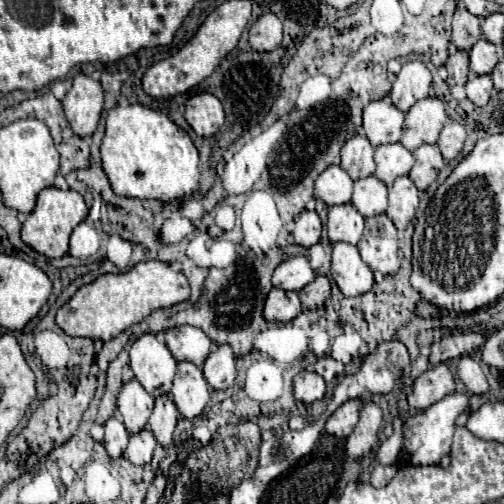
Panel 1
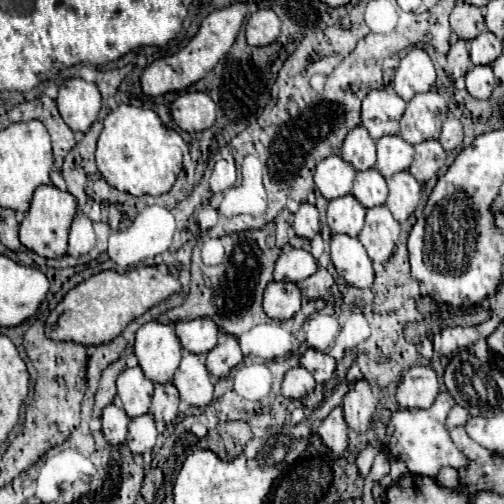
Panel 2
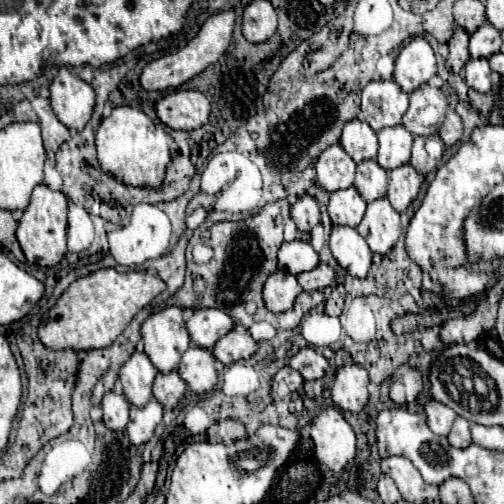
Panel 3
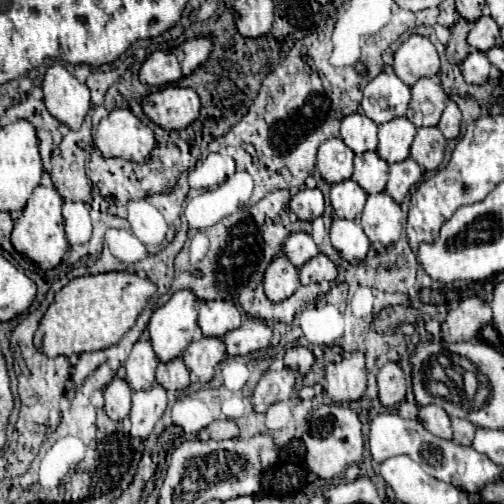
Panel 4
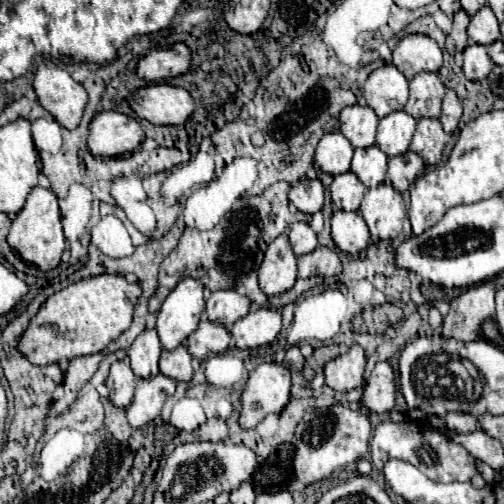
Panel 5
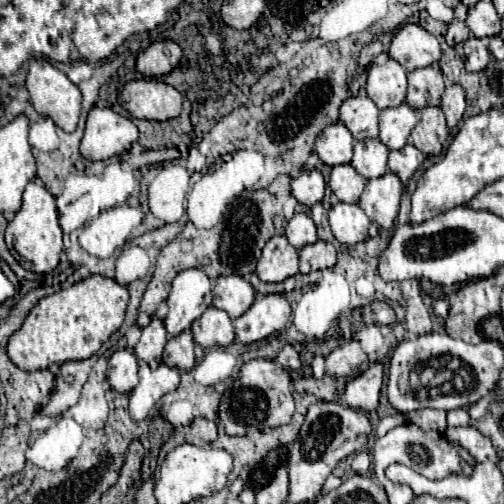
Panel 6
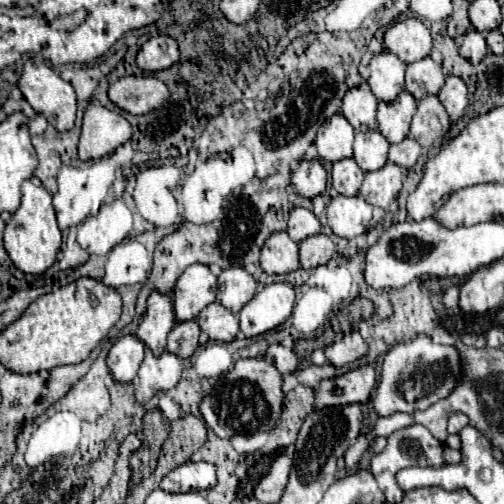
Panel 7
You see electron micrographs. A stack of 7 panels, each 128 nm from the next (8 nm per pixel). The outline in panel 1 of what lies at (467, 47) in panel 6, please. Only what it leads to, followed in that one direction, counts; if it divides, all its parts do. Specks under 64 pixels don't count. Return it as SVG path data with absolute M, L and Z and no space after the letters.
M488 74L484 76L470 76L466 82L466 94L468 98L476 104L476 106L484 106L488 104L490 92L492 92L492 78Z

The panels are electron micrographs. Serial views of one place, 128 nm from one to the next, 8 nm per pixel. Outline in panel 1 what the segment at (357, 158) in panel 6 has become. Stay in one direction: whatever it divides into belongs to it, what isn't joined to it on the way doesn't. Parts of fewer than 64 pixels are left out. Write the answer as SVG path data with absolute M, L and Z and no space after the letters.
M366 176L354 182L352 204L362 216L376 216L386 212L386 184L376 176Z

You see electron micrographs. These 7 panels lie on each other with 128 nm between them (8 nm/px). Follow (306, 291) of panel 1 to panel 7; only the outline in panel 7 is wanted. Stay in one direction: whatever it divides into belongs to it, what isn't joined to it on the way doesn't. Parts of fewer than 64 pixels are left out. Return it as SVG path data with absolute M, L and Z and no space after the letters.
M316 234L308 236L300 242L300 266L302 268L316 268L320 264L326 264L332 258L334 244L328 236Z

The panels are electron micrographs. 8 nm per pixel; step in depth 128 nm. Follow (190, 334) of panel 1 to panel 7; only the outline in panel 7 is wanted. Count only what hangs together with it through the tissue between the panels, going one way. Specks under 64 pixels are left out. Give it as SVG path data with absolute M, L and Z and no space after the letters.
M232 266L220 272L218 276L218 296L216 300L238 314L246 302L250 302L256 294L258 282L252 274L248 274L242 266Z

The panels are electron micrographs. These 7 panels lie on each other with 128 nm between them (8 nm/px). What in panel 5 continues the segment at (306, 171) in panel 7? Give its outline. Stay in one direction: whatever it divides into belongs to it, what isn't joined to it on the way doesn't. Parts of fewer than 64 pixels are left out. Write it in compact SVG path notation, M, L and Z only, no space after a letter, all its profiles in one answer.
M302 178L296 184L292 184L288 198L300 212L314 214L324 204L324 186L318 178L314 178L314 180Z

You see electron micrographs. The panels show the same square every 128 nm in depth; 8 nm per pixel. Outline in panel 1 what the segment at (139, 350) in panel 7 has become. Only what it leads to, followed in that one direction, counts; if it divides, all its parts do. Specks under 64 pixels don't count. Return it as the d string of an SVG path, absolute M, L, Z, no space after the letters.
M116 416L108 418L108 422L104 424L104 448L108 450L108 454L112 458L118 458L124 454L124 448L128 446L128 438L130 438L130 432L124 428L124 422L120 422Z

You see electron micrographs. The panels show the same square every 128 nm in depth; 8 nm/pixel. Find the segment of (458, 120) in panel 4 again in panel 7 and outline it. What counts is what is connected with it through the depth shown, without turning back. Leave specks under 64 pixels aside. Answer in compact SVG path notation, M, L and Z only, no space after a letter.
M446 76L446 84L440 88L438 98L444 104L446 112L450 114L450 120L456 122L462 116L464 108L468 106L466 84L458 76Z

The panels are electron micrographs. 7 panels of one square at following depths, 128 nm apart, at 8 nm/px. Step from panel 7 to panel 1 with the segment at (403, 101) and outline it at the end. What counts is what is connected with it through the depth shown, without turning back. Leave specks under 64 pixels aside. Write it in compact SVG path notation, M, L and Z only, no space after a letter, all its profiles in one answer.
M400 142L376 146L376 172L374 176L380 178L386 186L390 186L398 176L406 176L412 170L414 156L406 150Z

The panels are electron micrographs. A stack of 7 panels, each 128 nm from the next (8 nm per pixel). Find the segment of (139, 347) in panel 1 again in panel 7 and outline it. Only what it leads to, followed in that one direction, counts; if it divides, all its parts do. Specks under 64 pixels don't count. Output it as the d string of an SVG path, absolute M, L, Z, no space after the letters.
M192 264L184 270L174 286L174 312L176 320L192 320L216 300L216 276L204 264Z

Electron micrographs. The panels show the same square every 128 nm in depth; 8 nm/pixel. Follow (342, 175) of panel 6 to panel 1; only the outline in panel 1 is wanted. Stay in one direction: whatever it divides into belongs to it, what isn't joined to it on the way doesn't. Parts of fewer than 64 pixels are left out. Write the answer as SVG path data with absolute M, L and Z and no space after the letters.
M352 204L332 206L328 212L328 238L330 242L356 244L364 230L364 216Z

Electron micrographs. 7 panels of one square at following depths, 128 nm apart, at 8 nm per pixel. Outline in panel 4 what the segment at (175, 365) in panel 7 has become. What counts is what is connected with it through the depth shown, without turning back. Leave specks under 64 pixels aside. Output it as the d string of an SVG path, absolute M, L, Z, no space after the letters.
M158 382L152 384L148 390L136 390L132 394L132 410L130 410L130 436L132 438L146 438L160 416L166 410L168 392Z

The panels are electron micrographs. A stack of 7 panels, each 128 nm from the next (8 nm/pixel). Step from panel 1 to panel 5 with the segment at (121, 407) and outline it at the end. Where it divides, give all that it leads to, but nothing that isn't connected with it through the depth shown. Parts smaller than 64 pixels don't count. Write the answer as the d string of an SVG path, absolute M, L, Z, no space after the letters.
M144 330L128 350L130 366L136 376L150 378L158 374L158 358L162 352L162 344L156 330Z

